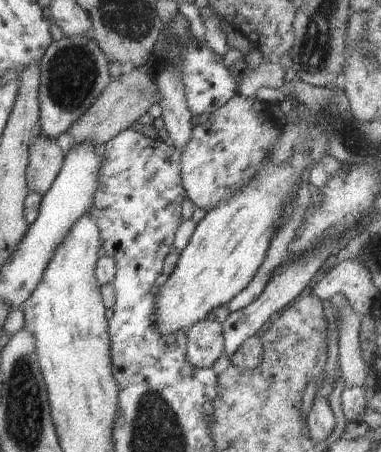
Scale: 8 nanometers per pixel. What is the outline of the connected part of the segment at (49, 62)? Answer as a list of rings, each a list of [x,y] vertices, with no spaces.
[[[68,36],[54,41],[39,60],[39,121],[37,133],[56,139],[94,104],[110,82],[108,58],[97,42],[85,37]]]

